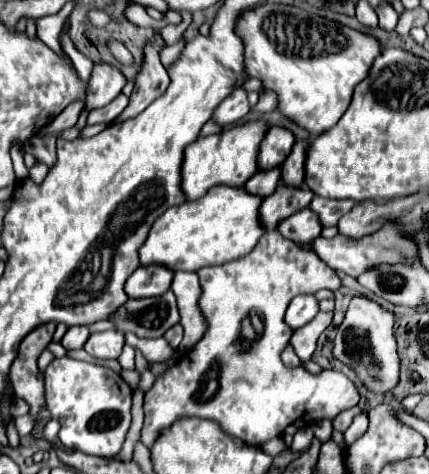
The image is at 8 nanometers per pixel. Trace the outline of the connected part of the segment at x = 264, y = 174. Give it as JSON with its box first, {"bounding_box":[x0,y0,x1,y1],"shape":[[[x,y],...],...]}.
{"bounding_box":[245,166,281,196],"shape":[[[279,166],[273,168],[273,170],[259,170],[253,178],[249,178],[249,182],[245,184],[245,188],[251,192],[251,194],[257,194],[257,196],[269,196],[277,184],[281,180],[281,170]]]}

